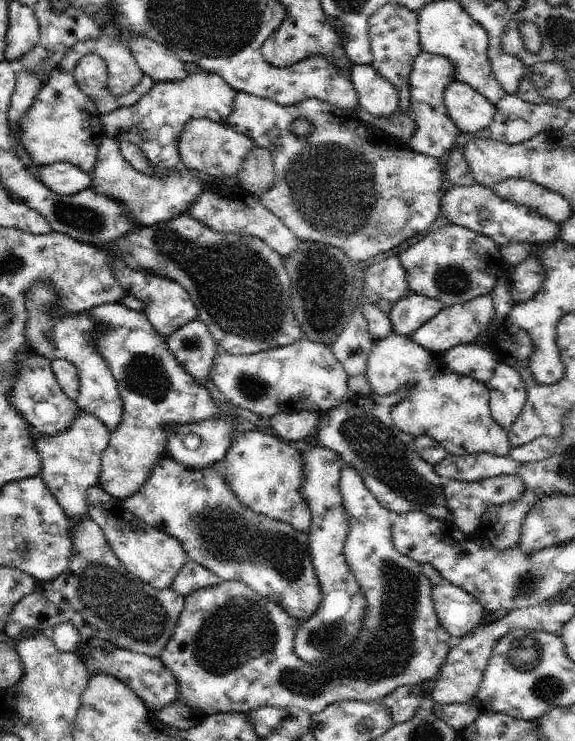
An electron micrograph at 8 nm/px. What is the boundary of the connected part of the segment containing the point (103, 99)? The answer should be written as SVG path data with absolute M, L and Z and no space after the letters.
M86 55L76 66L74 76L82 91L90 96L99 111L99 115L112 113L121 107L133 106L143 95L146 95L155 81L143 75L133 90L127 94L112 95L107 90L107 66L99 55Z

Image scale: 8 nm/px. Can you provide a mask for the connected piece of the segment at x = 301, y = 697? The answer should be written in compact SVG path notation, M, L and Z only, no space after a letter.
M344 464L341 468L341 478L339 483L339 494L343 499L343 508L345 509L348 517L349 532L345 546L343 549L343 556L345 562L354 574L355 582L360 586L360 591L366 600L365 614L363 615L362 627L357 639L355 639L351 645L344 649L343 652L338 654L332 654L332 656L324 659L318 657L316 662L308 663L304 659L296 657L294 654L294 638L301 625L294 617L289 616L278 604L275 604L268 598L259 596L254 593L244 582L241 581L223 581L218 586L212 586L211 588L202 588L196 590L193 594L190 594L185 598L185 604L180 614L177 626L175 627L175 634L169 641L169 644L162 650L160 654L160 660L162 663L175 675L179 685L178 699L182 703L185 703L192 709L196 708L205 712L206 716L216 715L217 713L230 713L231 711L237 711L238 713L249 713L250 711L256 711L263 707L285 707L294 709L306 710L311 716L314 714L322 713L330 704L340 703L343 701L358 701L358 698L368 698L368 694L374 694L374 688L396 688L402 687L405 684L408 685L420 685L424 683L432 684L434 686L439 669L445 664L447 655L451 650L450 643L448 642L451 635L440 625L438 621L435 607L432 601L433 585L430 580L422 573L422 565L414 560L411 560L405 555L399 554L392 546L391 542L391 527L395 524L395 519L398 514L393 511L383 508L376 498L370 493L370 490L366 489L362 478L352 466Z

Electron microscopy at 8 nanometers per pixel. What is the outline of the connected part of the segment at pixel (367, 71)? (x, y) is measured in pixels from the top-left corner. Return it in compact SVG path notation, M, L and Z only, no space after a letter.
M352 65L349 70L359 105L374 117L392 117L399 108L399 95L371 65Z

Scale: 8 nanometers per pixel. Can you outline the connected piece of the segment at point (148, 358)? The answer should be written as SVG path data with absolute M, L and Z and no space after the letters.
M114 302L102 304L98 307L93 307L88 312L89 316L99 323L101 327L101 337L95 340L95 350L98 352L98 355L106 362L107 368L112 372L114 379L118 386L118 391L120 397L123 399L123 412L122 414L122 423L120 427L111 434L111 440L109 446L106 448L102 458L102 469L99 477L100 487L111 497L124 501L130 499L130 496L134 496L141 489L142 486L146 485L148 478L151 478L153 474L153 469L157 464L157 461L163 456L163 453L167 450L167 427L174 427L175 425L192 425L196 422L206 421L206 420L219 420L222 418L222 412L216 406L215 401L212 399L208 388L202 383L198 382L194 376L191 376L175 359L174 356L169 352L168 346L166 345L166 337L160 335L153 327L152 324L148 321L144 311L134 311L130 308L127 308L122 302Z

